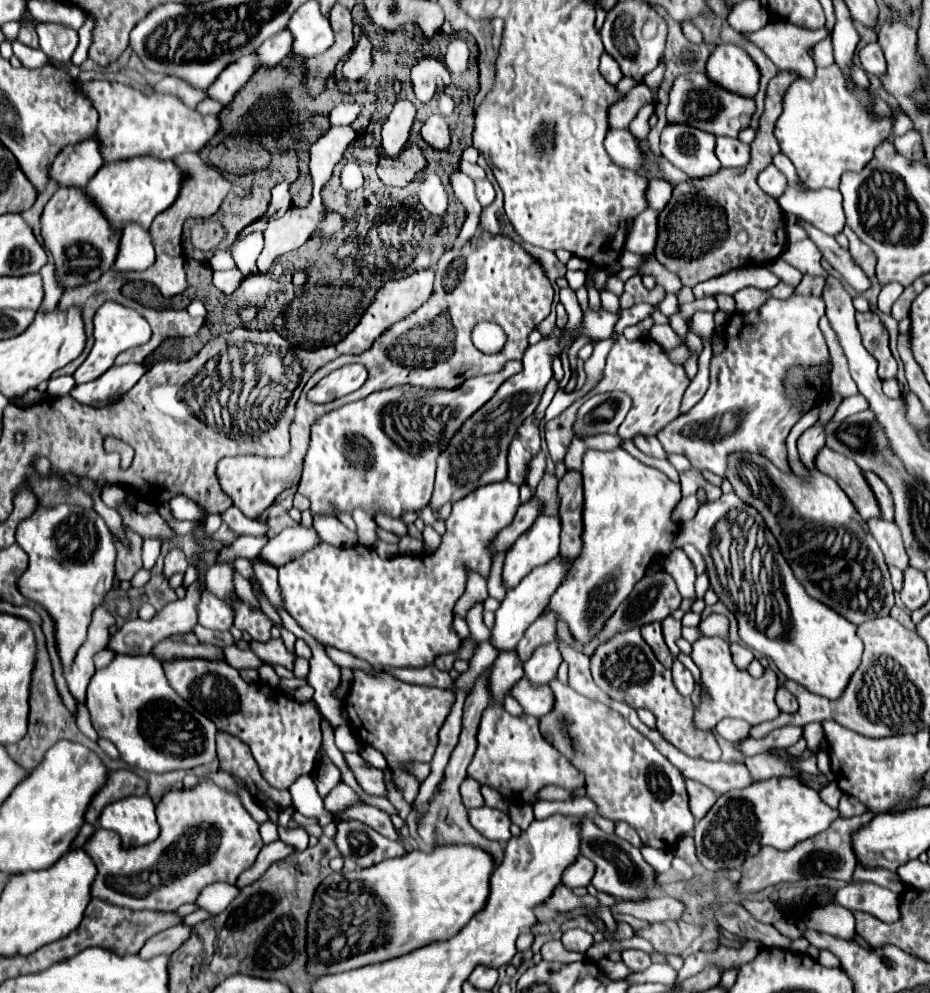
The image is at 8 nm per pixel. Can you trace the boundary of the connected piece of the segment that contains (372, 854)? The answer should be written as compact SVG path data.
M340 820L336 824L334 842L340 854L354 860L360 868L374 866L406 852L402 846L394 846L388 838L358 820Z

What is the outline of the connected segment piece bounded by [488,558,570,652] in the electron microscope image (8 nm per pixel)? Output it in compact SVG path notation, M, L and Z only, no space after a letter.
M554 558L550 560L548 564L544 566L538 566L536 570L532 570L524 582L520 582L514 590L510 590L506 594L506 598L502 600L500 608L496 610L496 620L494 620L494 626L490 630L490 638L488 642L498 650L498 652L508 652L512 648L516 648L516 644L520 642L520 638L524 636L524 630L530 626L532 620L538 618L538 614L546 608L548 604L548 598L552 596L552 592L560 586L560 582L564 580L566 572L568 572L570 566L562 564L560 558Z

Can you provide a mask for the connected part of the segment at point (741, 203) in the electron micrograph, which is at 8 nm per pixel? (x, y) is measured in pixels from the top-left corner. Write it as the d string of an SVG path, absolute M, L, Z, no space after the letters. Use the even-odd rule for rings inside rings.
M778 72L768 82L760 126L754 142L750 144L748 166L742 166L740 170L718 170L714 174L714 184L710 180L710 186L704 184L706 180L688 180L680 182L678 188L674 186L670 202L660 212L660 230L654 254L662 266L680 276L684 286L694 286L740 266L762 266L784 252L788 238L782 210L772 196L760 190L756 178L772 164L772 156L778 154L774 122L782 112L782 96L796 78L796 72ZM742 230L748 234L746 244L736 240Z

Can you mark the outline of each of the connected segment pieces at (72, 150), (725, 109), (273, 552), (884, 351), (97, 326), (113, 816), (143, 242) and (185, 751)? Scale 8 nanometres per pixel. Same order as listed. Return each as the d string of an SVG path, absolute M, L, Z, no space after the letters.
M96 138L66 146L52 162L48 174L58 186L64 188L84 188L88 180L104 164L100 154L100 144Z
M690 72L690 74L682 74L674 80L674 86L672 86L670 98L668 98L668 106L666 106L666 120L684 122L692 128L700 128L714 136L736 138L738 132L750 124L752 112L754 112L754 100L742 98L738 94L732 94L732 92L716 86L714 82L708 80L706 74Z
M294 526L294 528L286 528L276 538L270 538L268 546L264 546L258 558L262 562L272 562L272 566L280 568L288 560L294 560L296 556L300 556L302 552L310 550L316 544L318 544L318 538L312 528Z
M856 312L858 330L864 340L864 348L878 360L878 374L882 380L896 378L898 364L888 348L888 330L874 312Z
M104 302L100 306L100 310L96 310L96 314L94 314L94 346L92 346L88 358L74 372L76 384L96 380L100 374L104 374L114 364L114 358L120 352L134 348L134 346L140 346L140 344L146 344L148 340L150 340L150 326L136 310L126 308L118 302Z
M128 796L106 806L98 818L102 828L120 834L122 846L148 844L158 838L160 826L154 816L154 804L148 796Z
M128 224L120 238L118 258L114 268L118 272L124 270L146 270L154 264L154 246L150 232L142 230L138 224Z
M118 654L110 666L96 670L88 684L86 694L86 706L90 710L92 726L100 734L100 738L110 740L118 752L120 758L130 764L132 768L140 768L146 772L170 772L170 770L192 770L196 766L212 764L216 762L216 734L218 728L210 718L204 718L198 710L188 706L184 698L180 698L168 684L162 664L156 662L152 654L144 656L126 656Z

